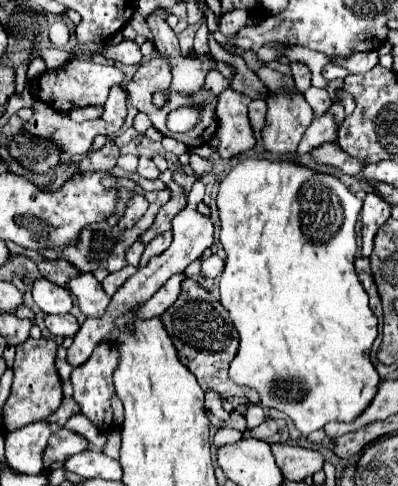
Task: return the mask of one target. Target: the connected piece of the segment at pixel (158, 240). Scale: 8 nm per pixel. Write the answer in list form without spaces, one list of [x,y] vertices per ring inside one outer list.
[[[164,232],[164,234],[160,234],[160,236],[156,236],[150,244],[148,244],[148,248],[144,250],[144,254],[142,254],[142,260],[140,260],[140,266],[146,266],[148,264],[148,260],[152,258],[152,256],[156,256],[156,254],[162,254],[168,246],[170,246],[170,242],[172,242],[172,232]]]

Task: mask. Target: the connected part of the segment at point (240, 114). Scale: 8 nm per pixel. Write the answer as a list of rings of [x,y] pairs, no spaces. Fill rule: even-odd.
[[[226,88],[220,94],[220,104],[216,106],[220,128],[216,138],[220,140],[218,152],[222,158],[234,158],[250,148],[254,148],[256,138],[248,120],[248,104],[250,96],[236,92],[234,88]]]

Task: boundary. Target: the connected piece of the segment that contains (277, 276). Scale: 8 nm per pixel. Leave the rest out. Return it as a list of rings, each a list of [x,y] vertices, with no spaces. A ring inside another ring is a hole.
[[[248,158],[238,162],[220,182],[218,190],[218,212],[220,212],[220,242],[226,250],[228,262],[224,268],[224,276],[220,278],[220,302],[230,312],[230,320],[240,334],[240,348],[236,358],[230,364],[230,376],[236,384],[254,388],[260,394],[260,404],[264,408],[276,408],[284,412],[296,428],[304,432],[322,430],[328,422],[352,422],[376,396],[376,388],[380,384],[380,376],[376,366],[370,362],[370,348],[376,338],[376,316],[368,306],[368,294],[364,292],[356,270],[354,270],[354,256],[356,256],[356,216],[362,208],[362,200],[358,200],[338,178],[328,174],[318,174],[310,168],[296,166],[292,162],[270,162],[270,160],[256,160]]]

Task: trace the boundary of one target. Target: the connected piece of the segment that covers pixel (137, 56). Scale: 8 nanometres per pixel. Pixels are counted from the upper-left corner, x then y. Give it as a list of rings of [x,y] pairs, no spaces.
[[[122,40],[118,46],[106,46],[104,56],[112,58],[120,64],[126,64],[126,66],[136,66],[142,60],[140,46],[134,40]]]

